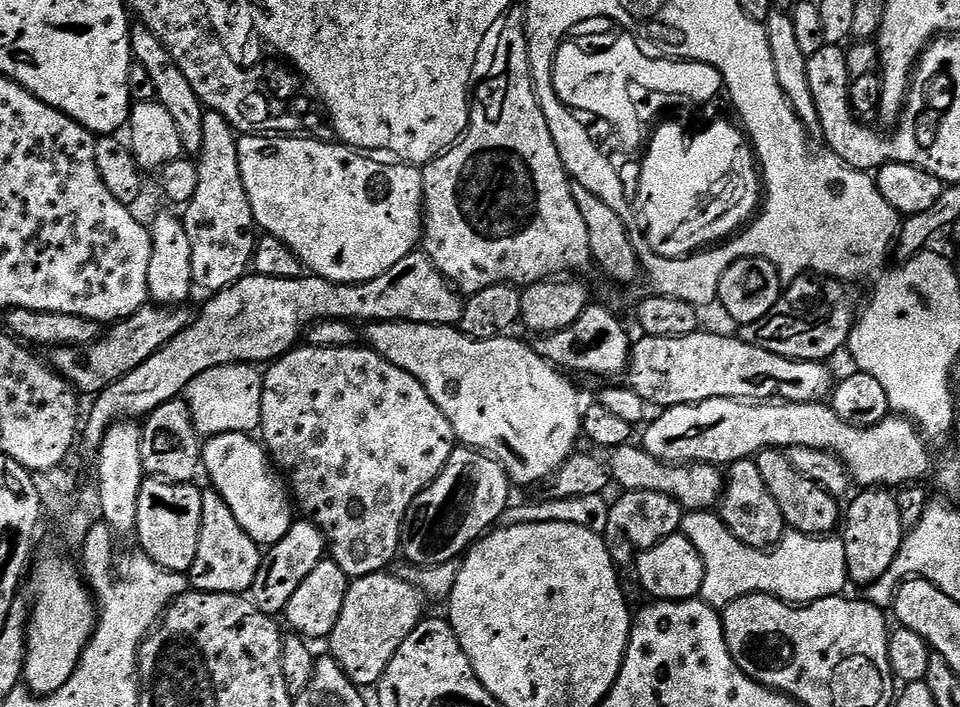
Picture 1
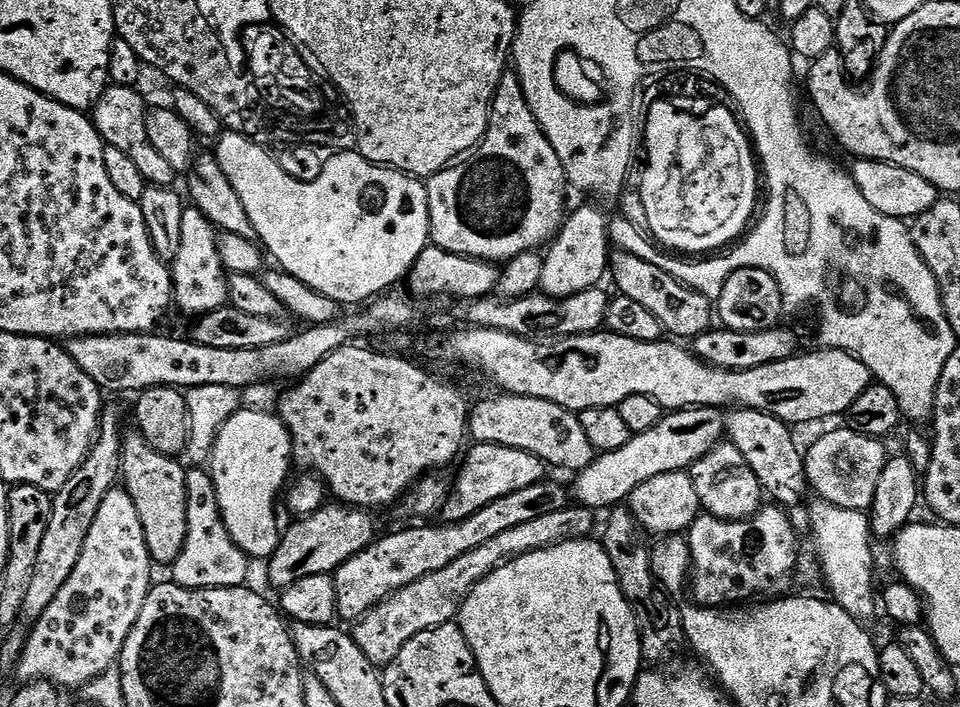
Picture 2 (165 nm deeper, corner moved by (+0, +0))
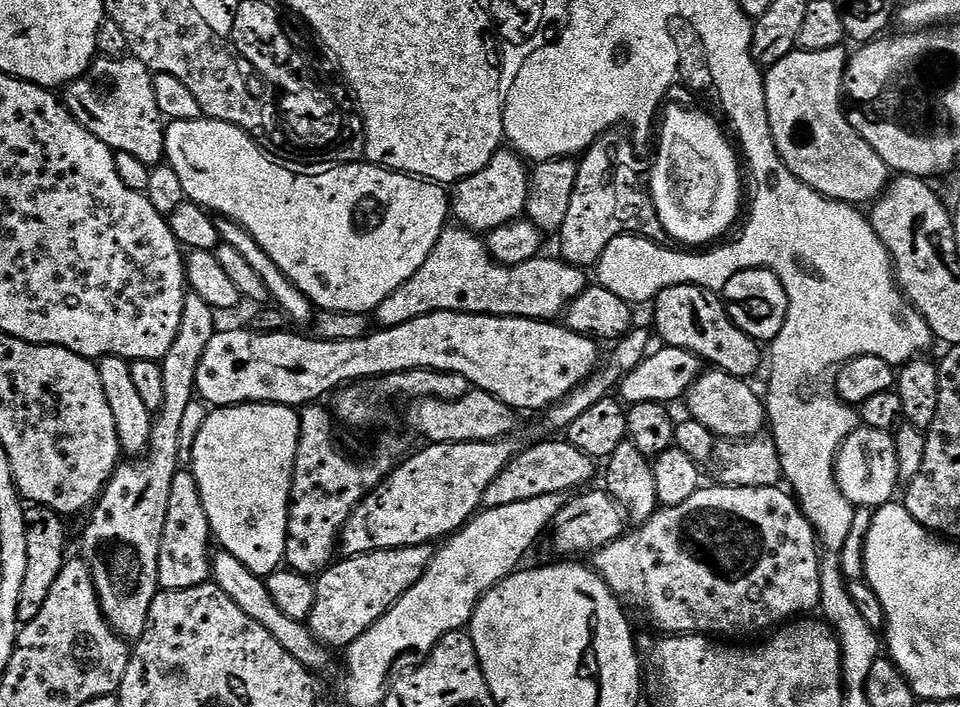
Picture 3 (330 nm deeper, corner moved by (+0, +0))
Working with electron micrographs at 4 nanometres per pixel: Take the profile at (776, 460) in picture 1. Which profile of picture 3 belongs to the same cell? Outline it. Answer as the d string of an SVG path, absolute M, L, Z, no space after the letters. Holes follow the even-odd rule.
M705 370L689 386L686 393L687 415L706 426L716 438L743 440L759 437L768 423L768 409L765 401L751 388L747 379L732 376L719 370Z

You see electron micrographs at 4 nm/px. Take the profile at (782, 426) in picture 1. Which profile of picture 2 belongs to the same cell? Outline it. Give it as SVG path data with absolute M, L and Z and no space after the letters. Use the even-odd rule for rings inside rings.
M686 408L683 410L669 411L658 422L658 426L645 432L637 432L622 446L613 452L601 452L590 466L586 466L575 477L576 492L574 488L574 500L577 505L593 510L611 509L621 502L627 501L633 490L642 486L642 482L650 482L650 478L658 478L658 474L670 474L671 472L683 472L692 464L698 462L706 454L725 439L726 416L720 408Z

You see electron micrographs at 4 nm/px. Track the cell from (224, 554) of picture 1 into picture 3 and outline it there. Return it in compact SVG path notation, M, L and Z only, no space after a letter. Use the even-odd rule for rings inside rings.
M177 470L174 482L170 482L170 510L166 510L166 526L162 530L158 554L160 588L173 592L209 583L213 555L212 527L210 518L206 518L206 506L202 506L198 482L191 471Z

